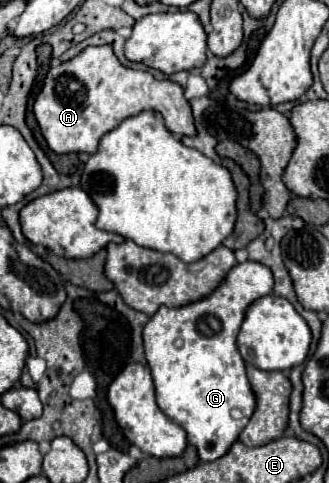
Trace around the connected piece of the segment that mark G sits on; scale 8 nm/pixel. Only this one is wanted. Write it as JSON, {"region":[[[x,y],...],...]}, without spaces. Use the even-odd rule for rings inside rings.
{"region":[[[246,260],[232,266],[226,278],[218,284],[218,288],[212,290],[206,298],[178,308],[160,306],[158,312],[150,316],[150,322],[144,326],[144,354],[152,370],[156,402],[168,418],[172,418],[186,430],[188,444],[196,446],[200,460],[204,462],[224,456],[226,450],[238,440],[238,434],[248,424],[254,412],[254,394],[246,378],[244,360],[236,348],[236,334],[240,330],[246,306],[252,304],[256,298],[270,294],[272,284],[274,280],[270,278],[268,266],[254,260]]]}

